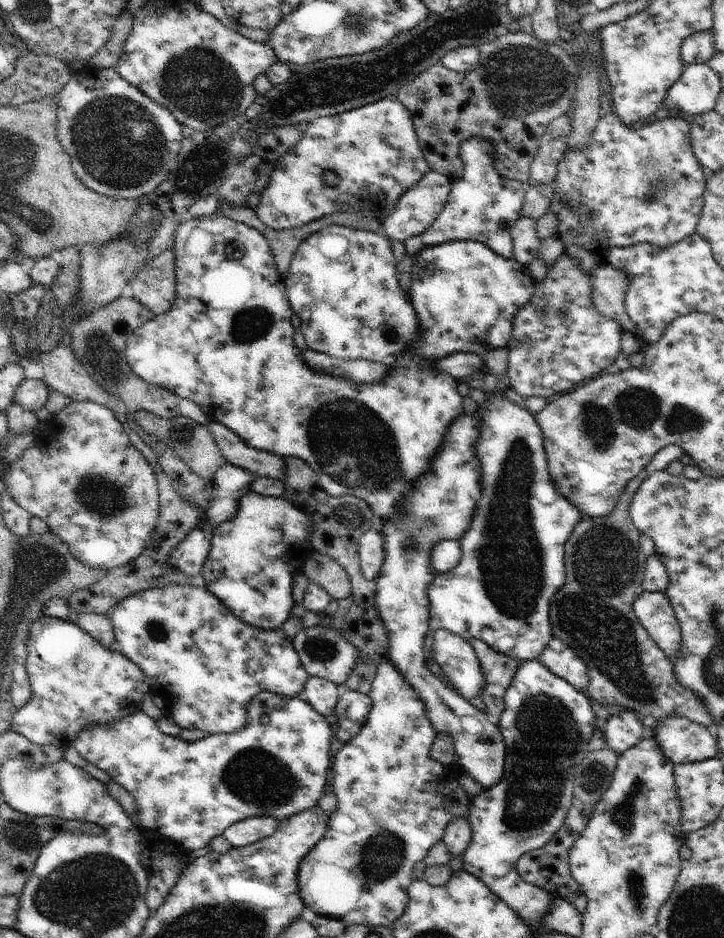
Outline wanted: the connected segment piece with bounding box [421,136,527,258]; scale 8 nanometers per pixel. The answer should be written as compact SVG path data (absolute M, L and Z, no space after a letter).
M472 136L463 142L460 158L464 164L464 174L460 180L451 183L448 202L442 214L434 220L432 228L422 234L424 247L452 241L478 241L487 244L488 248L504 258L513 258L512 231L521 217L527 183L502 178L494 168L496 156L496 144L488 142L488 138Z

